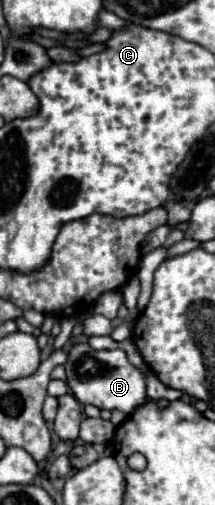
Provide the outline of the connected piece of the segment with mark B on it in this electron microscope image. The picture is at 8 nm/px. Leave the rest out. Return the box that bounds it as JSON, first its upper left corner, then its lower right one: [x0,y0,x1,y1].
[65,343,147,415]

